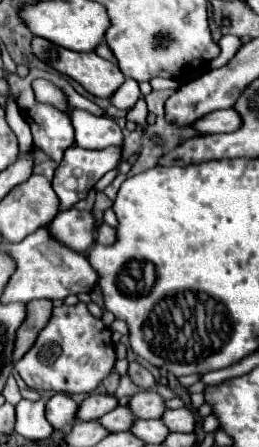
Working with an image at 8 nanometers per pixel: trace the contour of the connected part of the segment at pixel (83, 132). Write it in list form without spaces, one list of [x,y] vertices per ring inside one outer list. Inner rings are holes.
[[[72,109],[70,113],[72,125],[76,129],[76,145],[84,149],[106,149],[106,147],[122,147],[124,135],[114,119],[102,115],[90,115],[88,111]]]

